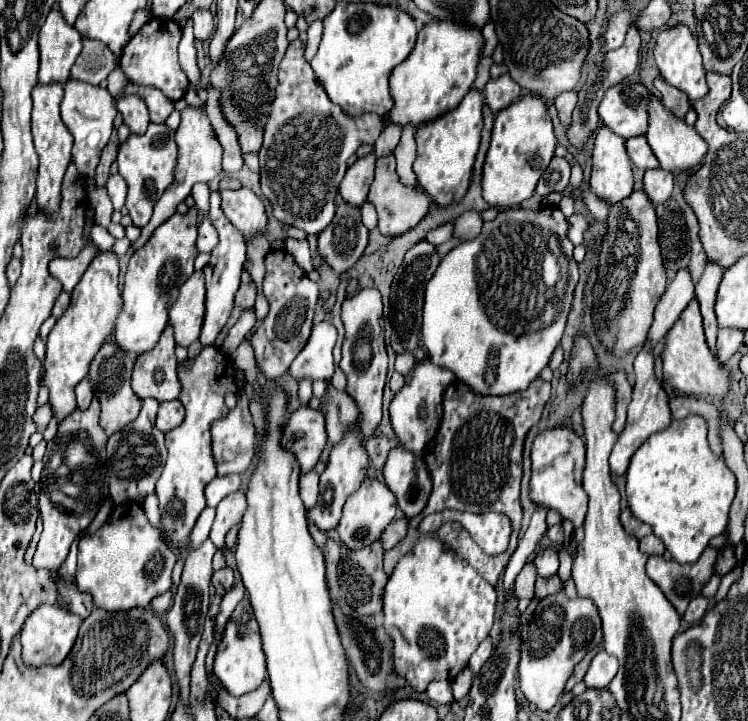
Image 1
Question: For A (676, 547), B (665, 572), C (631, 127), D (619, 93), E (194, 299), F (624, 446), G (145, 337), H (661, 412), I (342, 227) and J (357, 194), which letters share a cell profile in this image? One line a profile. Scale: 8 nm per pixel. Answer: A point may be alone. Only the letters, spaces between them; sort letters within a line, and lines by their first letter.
A
B
C D
E
F H
G
I
J

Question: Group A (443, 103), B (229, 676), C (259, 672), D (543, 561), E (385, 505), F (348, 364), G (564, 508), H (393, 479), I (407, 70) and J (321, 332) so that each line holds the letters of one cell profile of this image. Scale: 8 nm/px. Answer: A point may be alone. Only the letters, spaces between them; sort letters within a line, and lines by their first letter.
A I
B C
D
E
F
G
H
J

